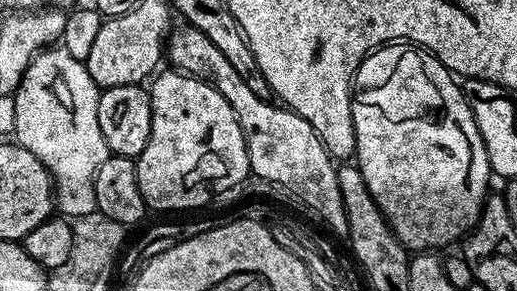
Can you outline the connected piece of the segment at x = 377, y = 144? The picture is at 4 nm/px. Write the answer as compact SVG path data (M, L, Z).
M391 43L375 49L374 52L369 53L362 60L358 70L354 72L350 114L354 124L354 134L356 135L356 143L354 144L356 164L358 170L364 175L364 183L368 187L368 191L372 191L380 211L386 216L386 221L390 224L390 230L398 236L399 241L410 251L438 251L441 245L450 245L457 237L459 239L465 238L468 230L478 222L478 217L482 213L482 204L488 196L486 188L490 185L490 177L492 178L488 151L484 147L480 127L476 127L476 119L466 101L463 86L461 84L457 85L457 83L459 84L455 74L445 69L433 53L428 53L425 49L415 47L410 43Z

